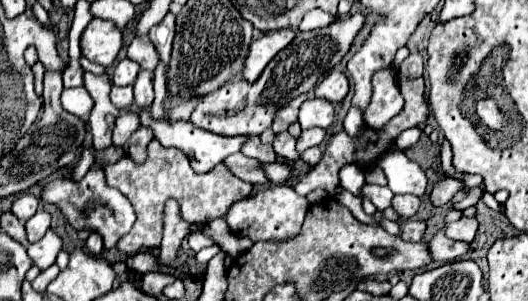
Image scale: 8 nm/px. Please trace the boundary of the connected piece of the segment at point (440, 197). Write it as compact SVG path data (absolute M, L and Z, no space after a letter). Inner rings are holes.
M444 175L442 179L438 179L434 183L434 187L430 189L430 201L434 203L434 207L440 207L440 205L446 205L458 191L464 189L464 183L458 181L458 179L452 179L448 175Z

